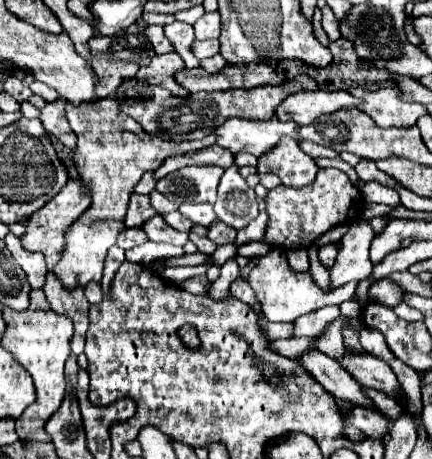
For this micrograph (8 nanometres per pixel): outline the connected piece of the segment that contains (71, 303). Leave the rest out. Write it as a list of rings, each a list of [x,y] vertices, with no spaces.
[[[49,271],[47,273],[47,281],[43,285],[43,291],[47,295],[49,305],[55,311],[63,311],[65,315],[69,315],[73,319],[75,333],[79,333],[76,335],[86,337],[89,326],[89,301],[83,295],[83,289],[81,287],[75,287],[75,289],[63,287],[59,277],[53,271]]]

